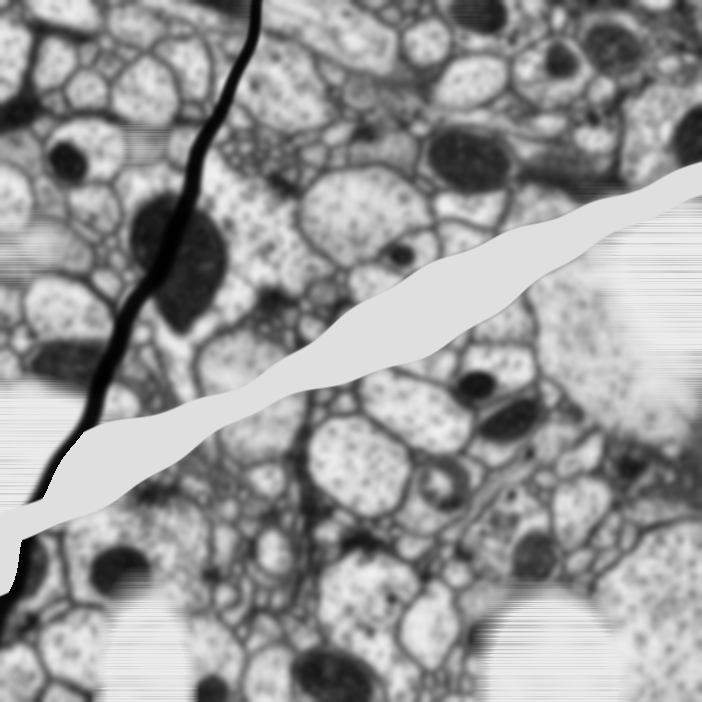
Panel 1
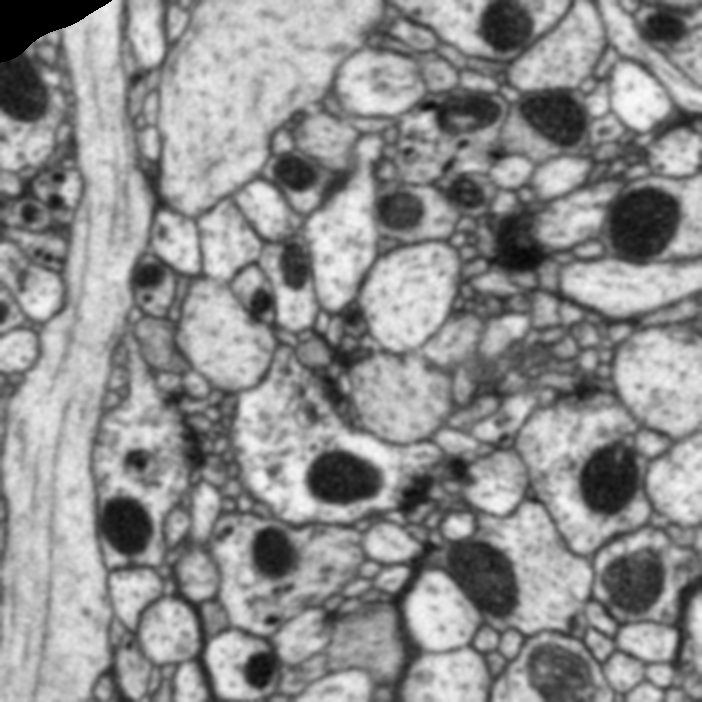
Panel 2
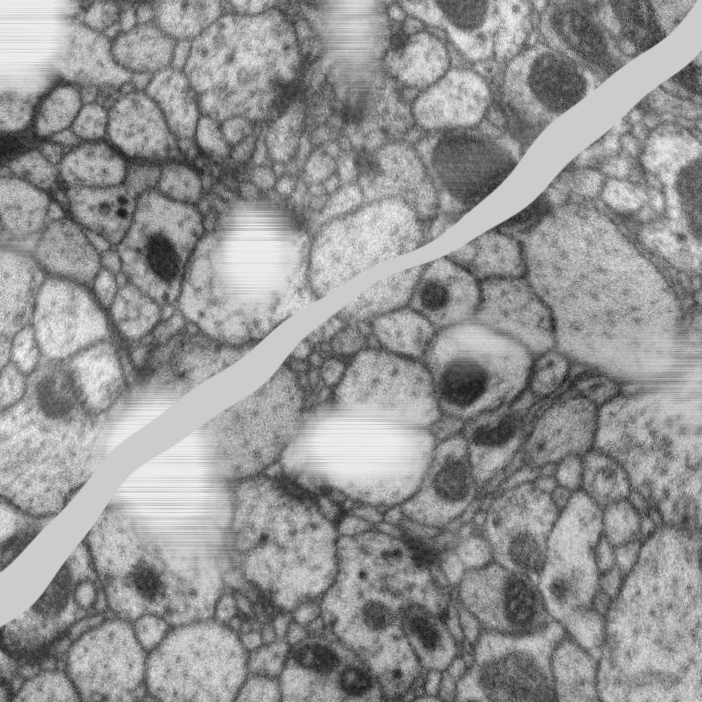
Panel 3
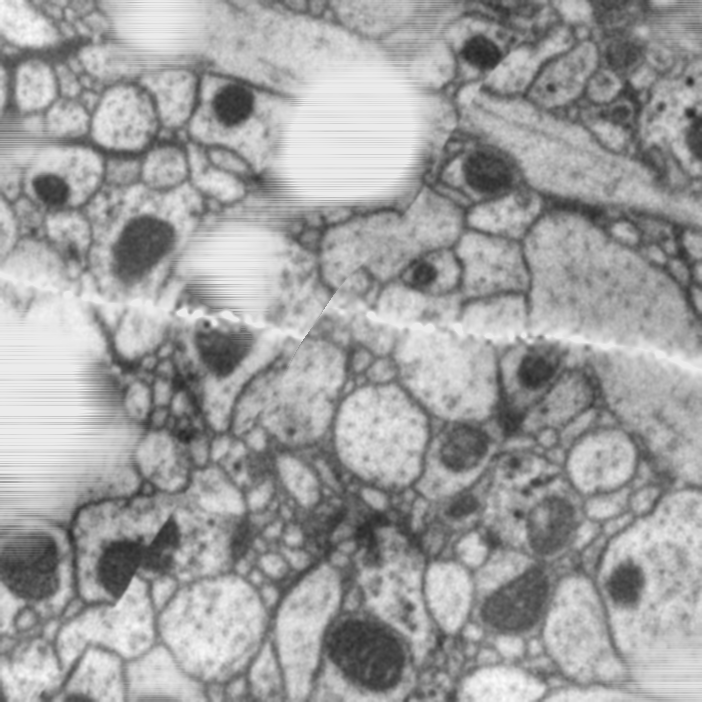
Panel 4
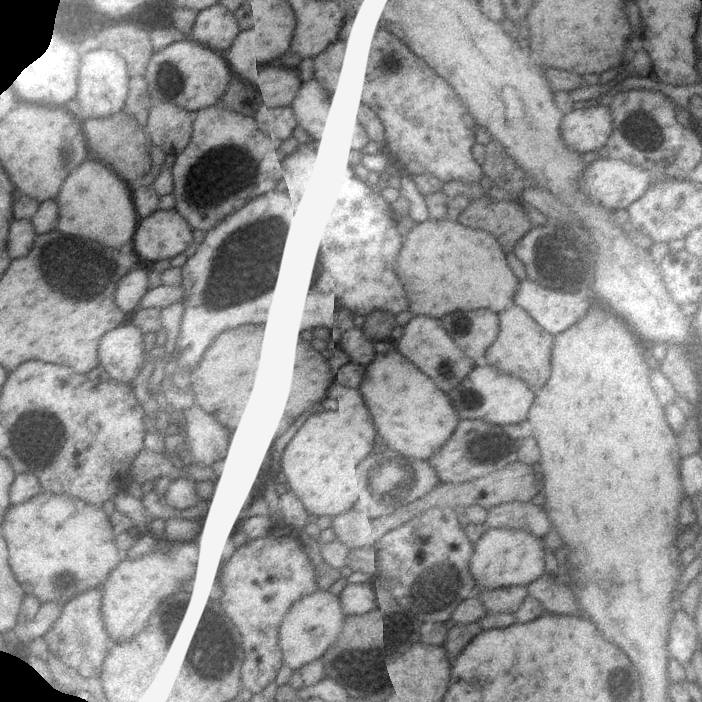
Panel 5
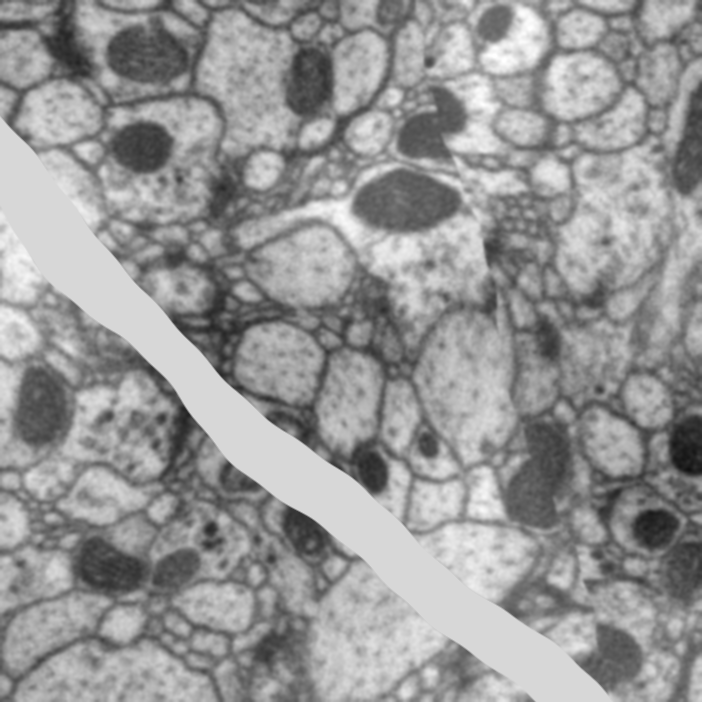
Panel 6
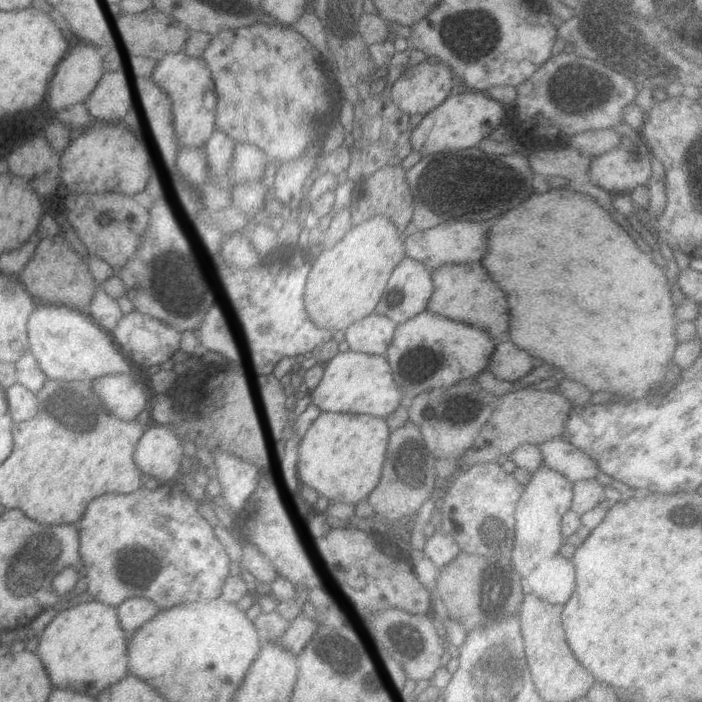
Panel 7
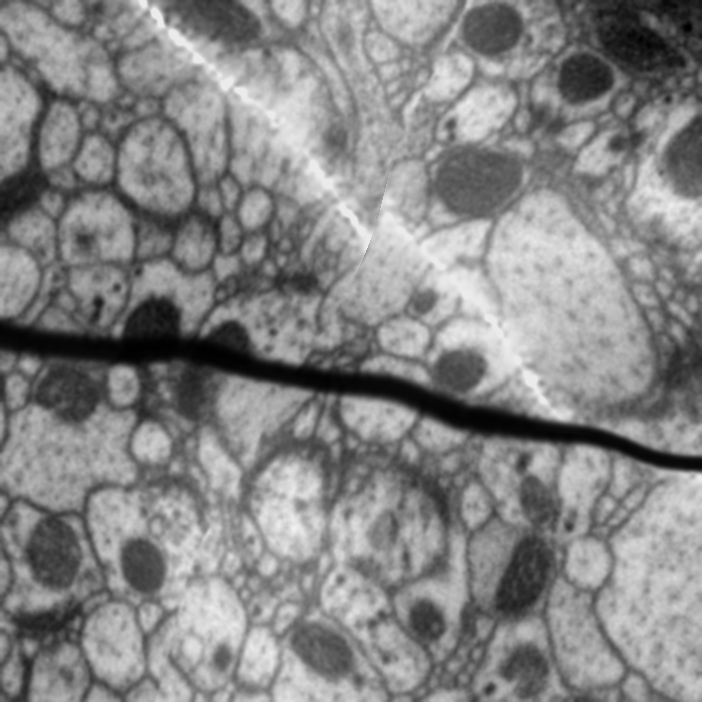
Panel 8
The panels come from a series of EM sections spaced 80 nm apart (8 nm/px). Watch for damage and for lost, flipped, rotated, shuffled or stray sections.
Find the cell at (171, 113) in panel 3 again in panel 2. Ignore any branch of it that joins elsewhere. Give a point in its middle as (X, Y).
(130, 592)

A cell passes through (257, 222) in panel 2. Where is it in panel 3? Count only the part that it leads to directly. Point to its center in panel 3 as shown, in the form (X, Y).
(475, 370)

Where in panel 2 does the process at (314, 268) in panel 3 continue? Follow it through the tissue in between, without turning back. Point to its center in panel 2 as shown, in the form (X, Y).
(221, 339)

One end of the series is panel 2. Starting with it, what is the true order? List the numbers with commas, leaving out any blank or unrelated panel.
2, 4, 5, 1, 6, 8, 7, 3

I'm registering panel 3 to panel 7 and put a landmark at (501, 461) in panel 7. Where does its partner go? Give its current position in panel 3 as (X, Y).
(540, 476)

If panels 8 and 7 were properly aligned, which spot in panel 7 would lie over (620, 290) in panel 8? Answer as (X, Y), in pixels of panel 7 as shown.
(665, 300)

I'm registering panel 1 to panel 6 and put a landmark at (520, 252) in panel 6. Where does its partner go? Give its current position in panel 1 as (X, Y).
(282, 158)

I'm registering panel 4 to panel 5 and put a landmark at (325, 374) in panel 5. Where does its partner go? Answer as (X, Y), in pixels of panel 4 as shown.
(335, 360)

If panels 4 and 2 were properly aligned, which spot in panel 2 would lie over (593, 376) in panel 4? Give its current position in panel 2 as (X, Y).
(293, 120)

